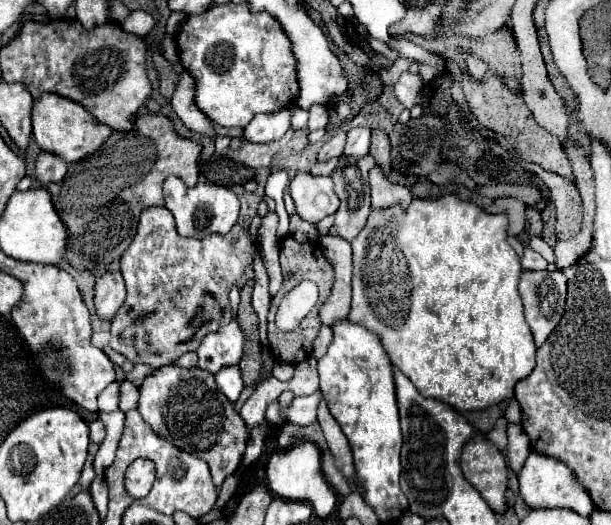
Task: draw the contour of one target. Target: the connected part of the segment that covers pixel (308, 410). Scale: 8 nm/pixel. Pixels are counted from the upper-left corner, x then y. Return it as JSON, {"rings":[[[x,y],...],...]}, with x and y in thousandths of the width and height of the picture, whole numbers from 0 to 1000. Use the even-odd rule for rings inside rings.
{"rings":[[[519,743],[516,750],[506,750],[506,754],[483,754],[476,773],[470,773],[466,781],[460,781],[457,766],[447,762],[440,773],[437,773],[437,789],[434,789],[434,800],[444,808],[444,811],[457,811],[457,808],[493,808],[493,811],[502,811],[509,804],[519,800],[519,773],[525,766],[529,750]]]}

